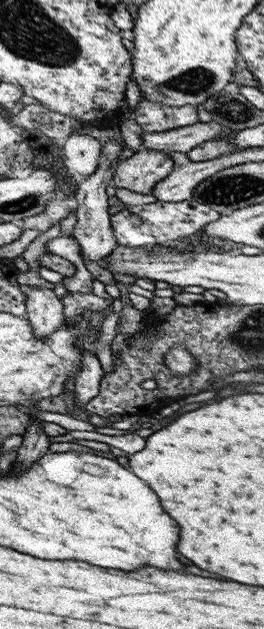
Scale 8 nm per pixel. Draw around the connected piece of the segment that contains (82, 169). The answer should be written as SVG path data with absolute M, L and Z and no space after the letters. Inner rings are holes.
M71 132L59 144L63 154L63 165L70 173L87 176L97 169L101 146L95 138Z

